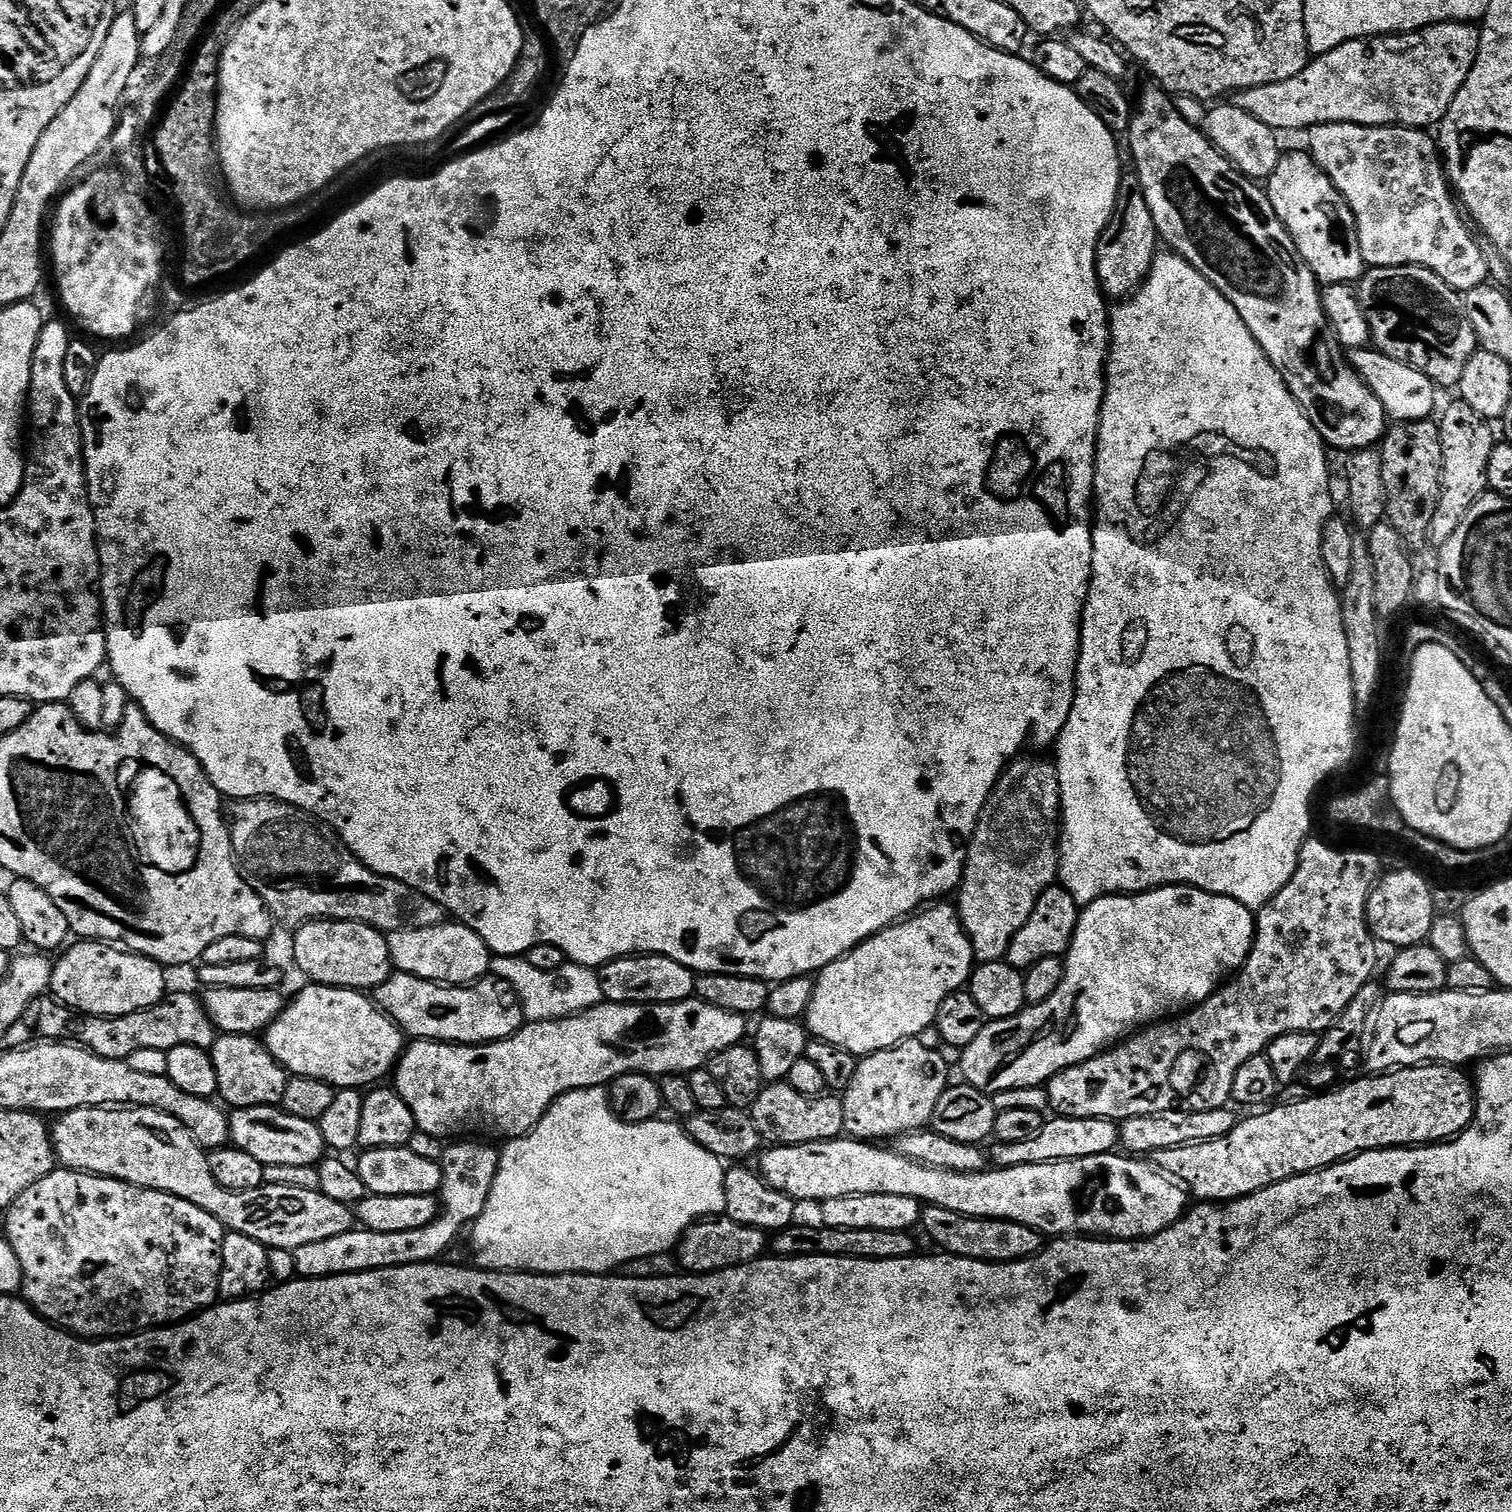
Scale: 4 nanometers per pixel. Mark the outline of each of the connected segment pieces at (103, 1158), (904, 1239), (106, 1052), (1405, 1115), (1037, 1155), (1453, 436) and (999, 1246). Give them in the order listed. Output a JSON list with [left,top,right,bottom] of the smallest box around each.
[[51,1106,354,1252],[770,1222,917,1260],[75,992,218,1060],[1150,1062,1476,1202],[990,1116,1120,1168],[1428,398,1494,546],[922,1207,1045,1264]]

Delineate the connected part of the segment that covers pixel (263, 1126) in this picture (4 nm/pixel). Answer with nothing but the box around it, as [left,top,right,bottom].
[230,1106,326,1167]

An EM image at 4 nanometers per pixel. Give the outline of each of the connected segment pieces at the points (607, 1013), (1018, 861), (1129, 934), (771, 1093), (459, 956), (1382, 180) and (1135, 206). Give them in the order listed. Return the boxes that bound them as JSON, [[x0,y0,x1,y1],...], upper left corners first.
[[394,998,749,1142],[958,755,1062,964],[958,884,1256,1094],[750,1082,845,1145],[387,922,494,986],[1306,124,1489,294],[1096,174,1157,302]]

